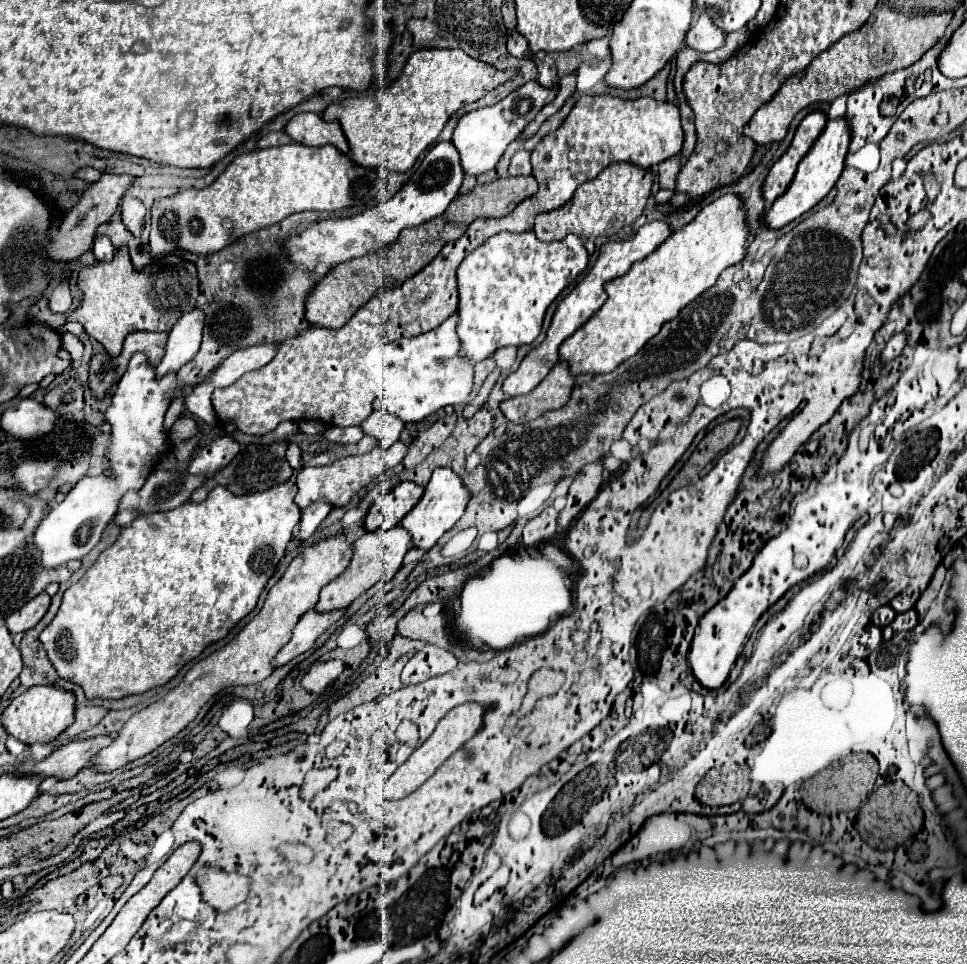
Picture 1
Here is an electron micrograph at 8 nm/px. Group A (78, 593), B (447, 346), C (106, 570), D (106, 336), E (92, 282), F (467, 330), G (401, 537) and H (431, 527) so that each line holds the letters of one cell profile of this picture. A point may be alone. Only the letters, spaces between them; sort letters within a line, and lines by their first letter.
A C
B
D E
F
G
H

